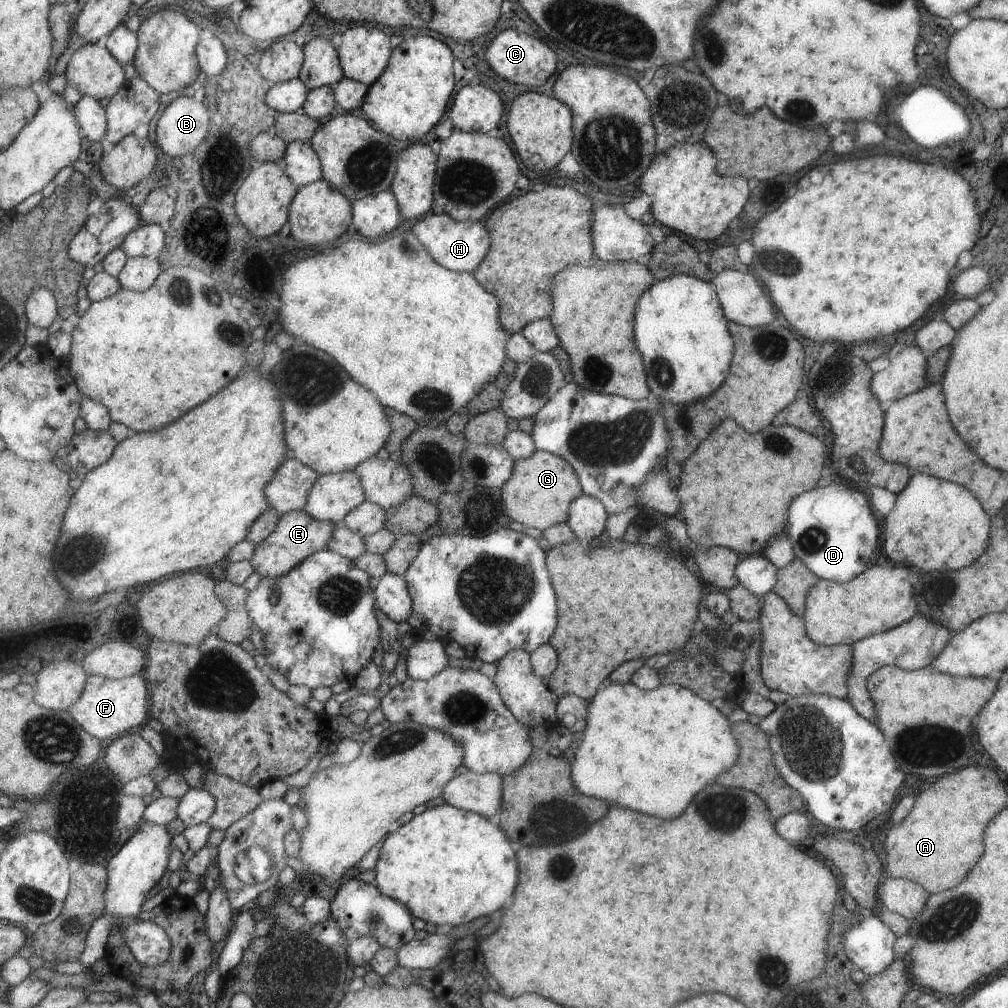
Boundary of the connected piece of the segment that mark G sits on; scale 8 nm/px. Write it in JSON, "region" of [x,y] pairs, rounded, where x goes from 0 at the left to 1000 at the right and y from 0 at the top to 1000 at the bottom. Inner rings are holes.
{"region":[[[531,446],[522,455],[510,457],[505,476],[496,484],[501,510],[525,524],[537,527],[562,518],[565,498],[577,489],[572,468],[562,455],[543,447]]]}

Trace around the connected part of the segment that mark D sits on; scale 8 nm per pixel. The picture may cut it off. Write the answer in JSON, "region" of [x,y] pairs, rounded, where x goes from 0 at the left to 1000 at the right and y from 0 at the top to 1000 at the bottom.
{"region":[[[831,475],[815,484],[801,486],[785,498],[785,520],[779,522],[778,531],[783,535],[787,548],[791,555],[812,573],[837,578],[850,572],[857,564],[868,560],[868,548],[872,542],[870,532],[870,518],[862,506],[858,489],[854,490],[852,485],[846,486],[842,481],[832,480]]]}

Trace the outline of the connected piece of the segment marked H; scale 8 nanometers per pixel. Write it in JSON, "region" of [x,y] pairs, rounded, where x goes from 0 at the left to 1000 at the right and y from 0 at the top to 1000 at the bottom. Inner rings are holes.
{"region":[[[430,211],[420,218],[414,218],[406,231],[412,233],[420,244],[424,244],[424,250],[433,261],[454,271],[468,271],[485,246],[485,229],[482,224],[475,219],[448,217],[443,211]]]}

